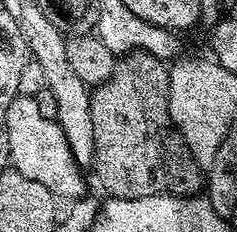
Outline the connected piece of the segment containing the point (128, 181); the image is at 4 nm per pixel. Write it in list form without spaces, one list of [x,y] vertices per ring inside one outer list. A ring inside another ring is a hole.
[[[127,53],[115,64],[105,81],[93,86],[90,115],[94,136],[92,170],[102,189],[110,197],[193,197],[204,189],[204,169],[192,159],[192,151],[184,143],[170,114],[170,70],[167,62],[151,53]]]

